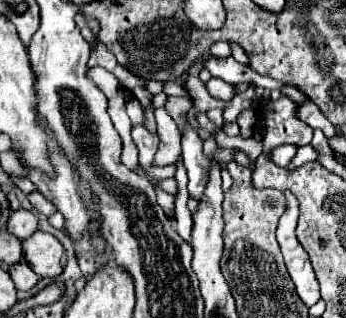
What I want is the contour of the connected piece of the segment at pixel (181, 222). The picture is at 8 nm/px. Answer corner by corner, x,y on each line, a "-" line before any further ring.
182,157
176,163
176,181
178,181
178,195
176,195
176,231
182,239
186,239
190,243
190,235
192,235
192,215
186,207
188,201
188,191
186,191
186,167
182,167

